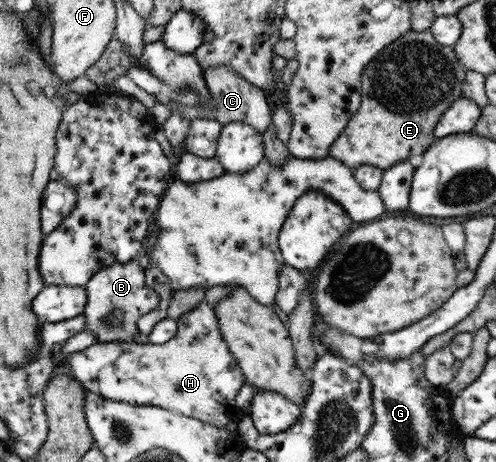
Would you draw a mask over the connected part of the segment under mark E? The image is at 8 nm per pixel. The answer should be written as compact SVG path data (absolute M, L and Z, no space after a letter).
M429 29L405 33L400 39L387 45L367 64L362 75L362 104L351 116L345 130L329 146L329 155L351 169L359 165L371 165L388 169L393 164L407 160L409 156L423 154L436 139L433 130L445 109L462 95L466 66L459 61L453 46L437 42Z

